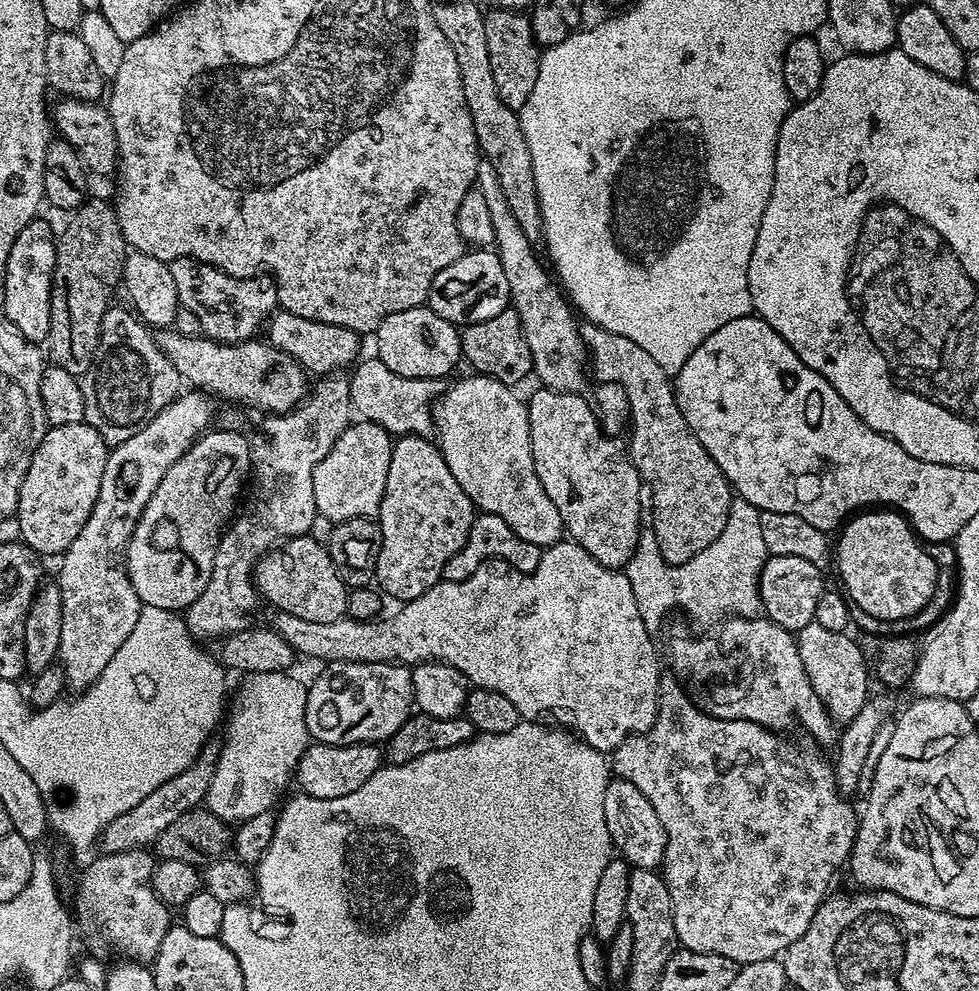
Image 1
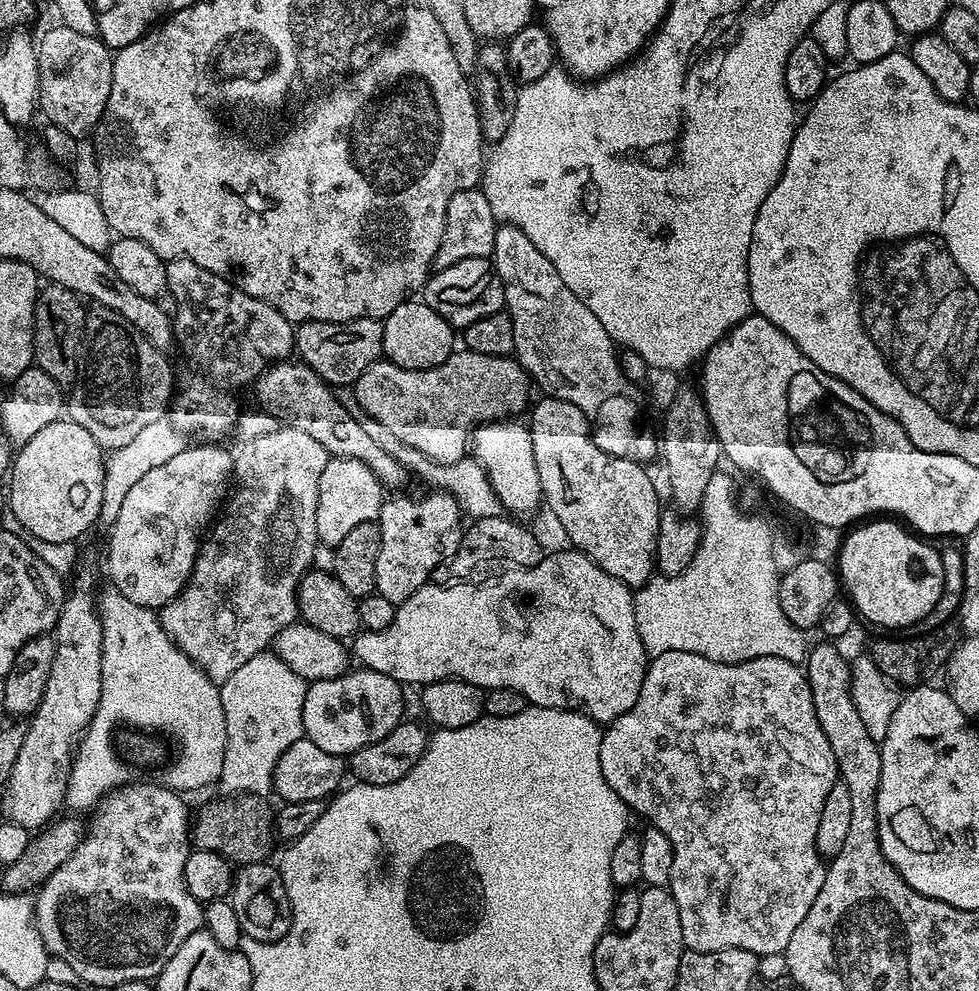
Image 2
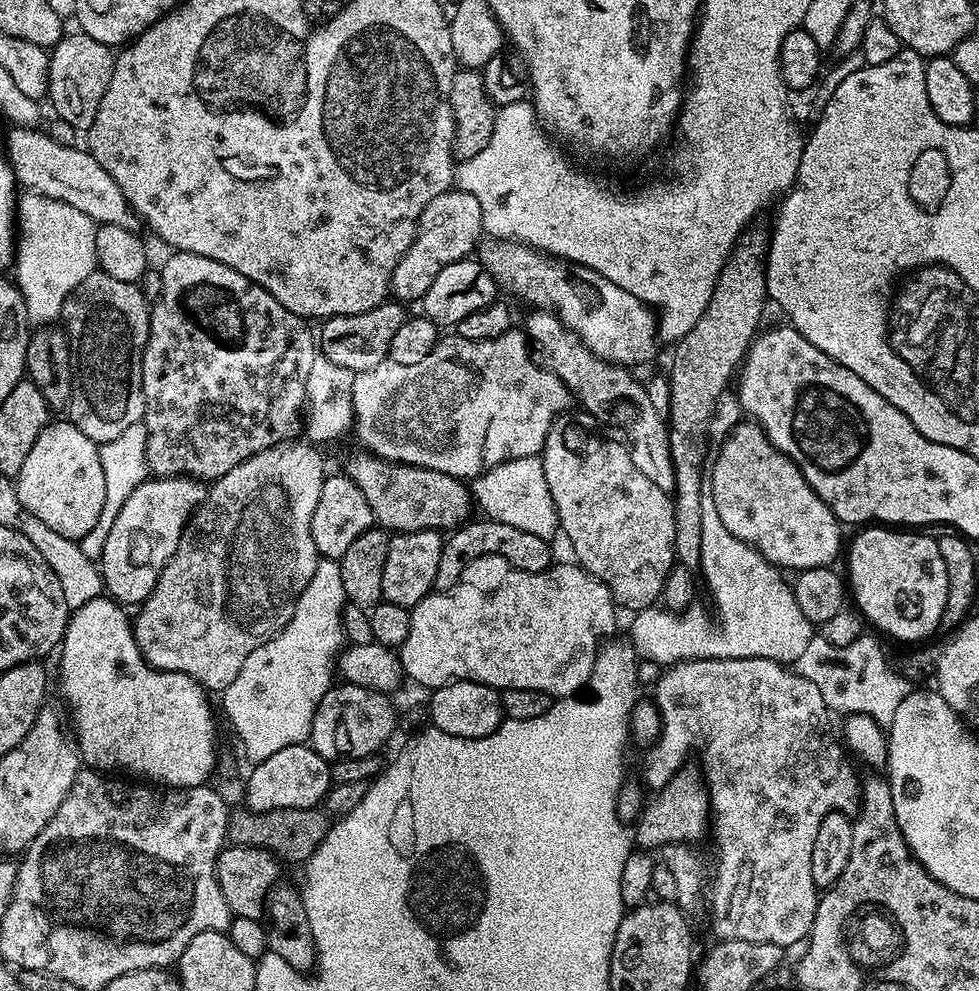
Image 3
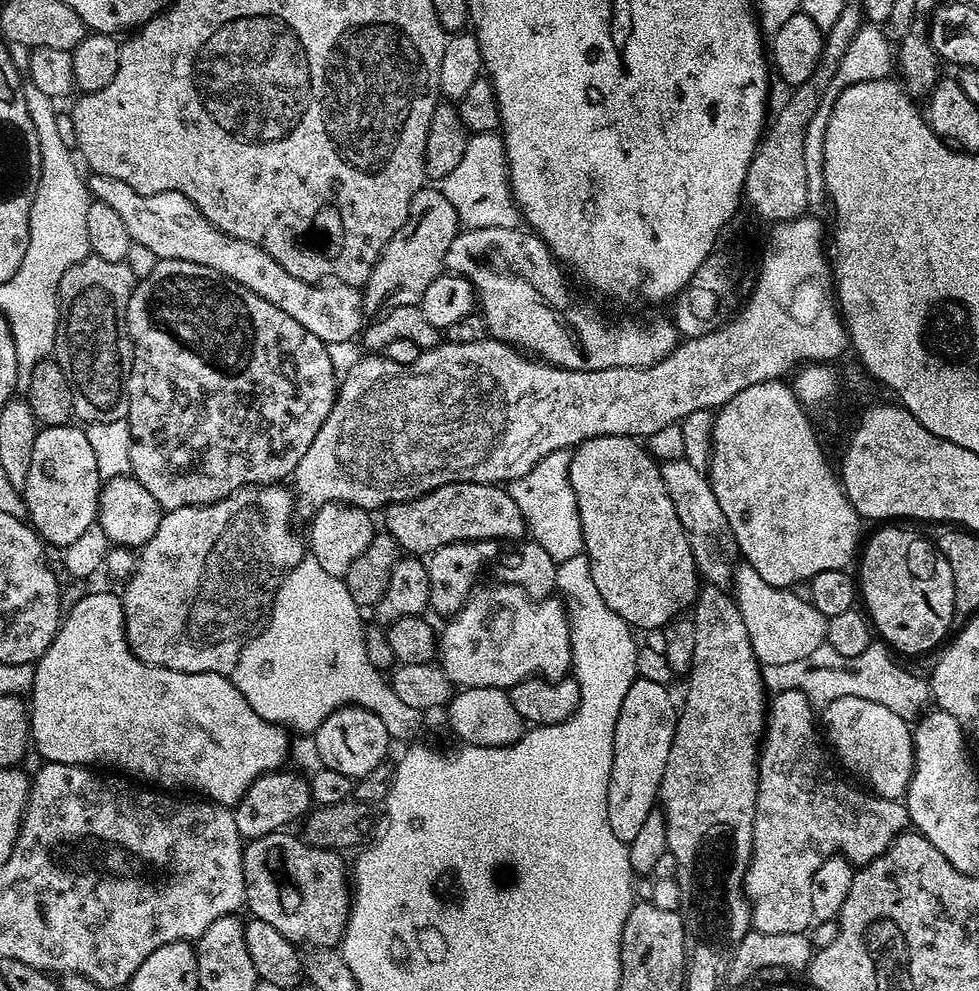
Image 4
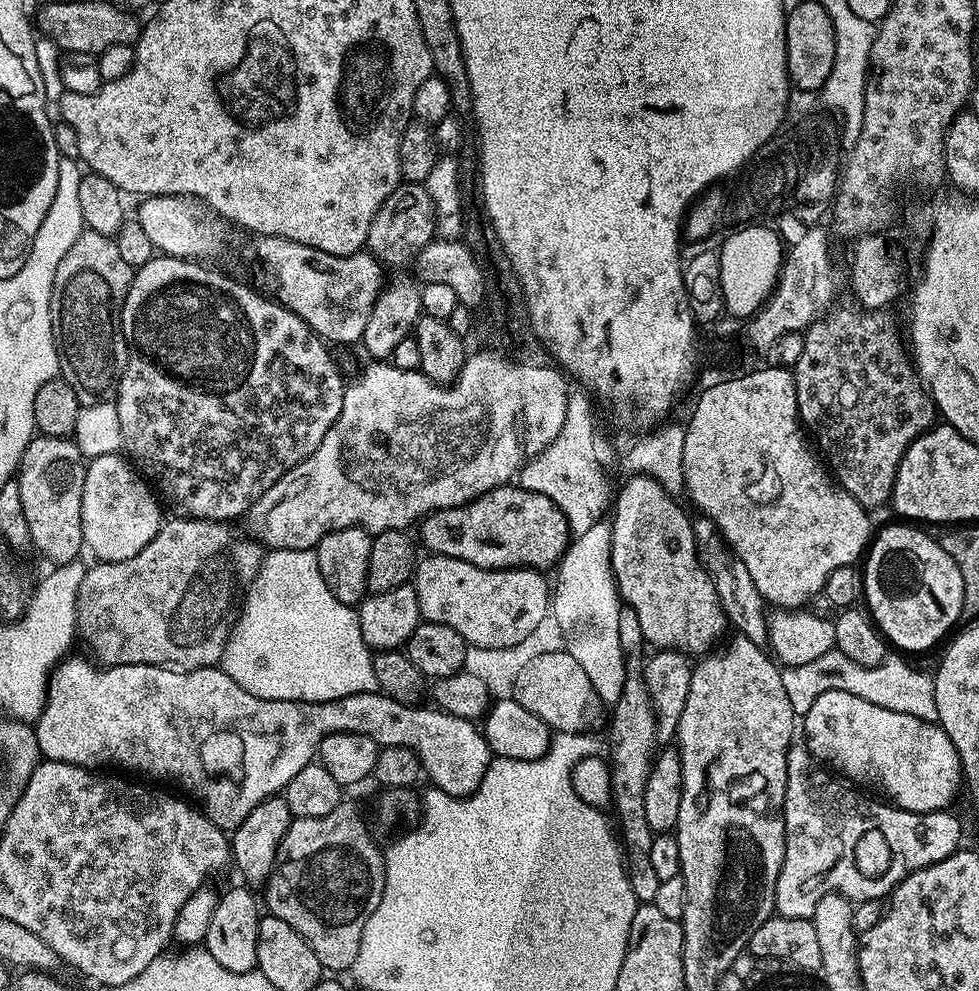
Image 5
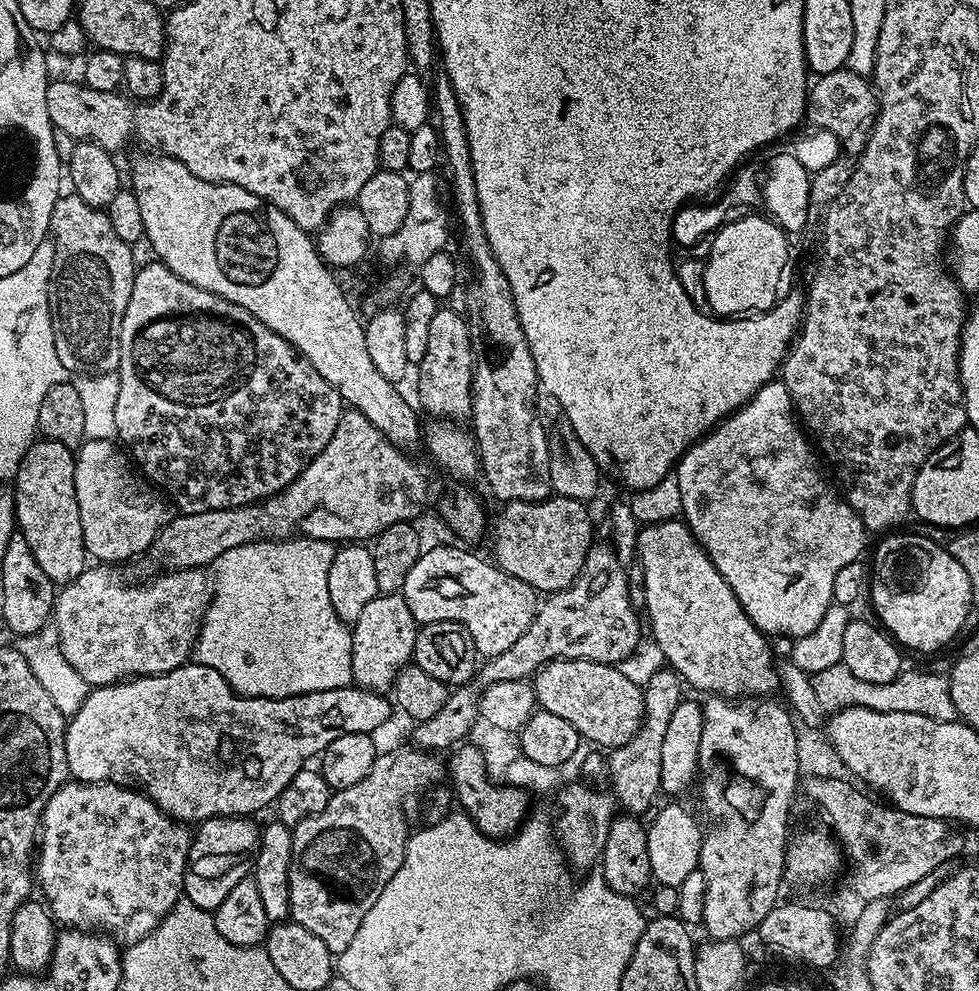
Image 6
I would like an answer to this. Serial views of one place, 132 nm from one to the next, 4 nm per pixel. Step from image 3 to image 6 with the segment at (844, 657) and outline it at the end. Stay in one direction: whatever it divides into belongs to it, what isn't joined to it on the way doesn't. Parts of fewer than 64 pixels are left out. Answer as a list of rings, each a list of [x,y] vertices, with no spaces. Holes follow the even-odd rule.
[[[844,663],[830,666],[813,675],[816,695],[826,711],[840,711],[844,708],[866,708],[879,713],[918,713],[938,721],[956,720],[956,707],[950,696],[949,682],[945,675],[928,672],[901,671],[900,676],[890,683],[864,682],[851,673]]]

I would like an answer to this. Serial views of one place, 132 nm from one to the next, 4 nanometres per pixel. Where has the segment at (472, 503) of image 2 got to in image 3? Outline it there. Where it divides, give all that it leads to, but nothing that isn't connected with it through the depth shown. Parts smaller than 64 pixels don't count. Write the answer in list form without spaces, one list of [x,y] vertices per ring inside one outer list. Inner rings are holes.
[[[540,456],[512,459],[485,469],[480,476],[473,477],[470,491],[475,505],[485,511],[489,519],[529,531],[544,539],[553,539],[559,529],[557,508],[546,485],[543,459]]]

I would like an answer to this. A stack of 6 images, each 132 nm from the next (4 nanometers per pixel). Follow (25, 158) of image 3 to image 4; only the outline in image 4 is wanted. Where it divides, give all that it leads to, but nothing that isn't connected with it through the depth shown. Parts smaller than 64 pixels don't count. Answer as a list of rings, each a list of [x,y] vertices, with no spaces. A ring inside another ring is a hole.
[[[109,176],[87,177],[88,191],[106,206],[111,206],[122,218],[126,230],[130,230],[133,244],[141,244],[152,250],[158,260],[181,260],[218,270],[228,280],[246,286],[258,298],[266,298],[278,310],[286,310],[294,322],[302,322],[314,338],[323,344],[335,346],[344,344],[361,335],[366,324],[364,298],[360,288],[339,282],[315,282],[299,280],[290,275],[266,250],[257,244],[234,238],[218,230],[196,208],[196,203],[180,192],[159,192],[158,194],[138,194],[126,182]]]

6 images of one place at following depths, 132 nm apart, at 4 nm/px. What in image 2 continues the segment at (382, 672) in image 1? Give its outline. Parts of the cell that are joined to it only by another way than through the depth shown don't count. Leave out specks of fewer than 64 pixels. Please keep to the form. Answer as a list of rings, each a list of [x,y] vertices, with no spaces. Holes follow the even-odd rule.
[[[363,666],[343,672],[338,678],[314,680],[302,706],[304,736],[335,756],[349,757],[390,734],[405,719],[402,685],[386,674],[378,674]]]

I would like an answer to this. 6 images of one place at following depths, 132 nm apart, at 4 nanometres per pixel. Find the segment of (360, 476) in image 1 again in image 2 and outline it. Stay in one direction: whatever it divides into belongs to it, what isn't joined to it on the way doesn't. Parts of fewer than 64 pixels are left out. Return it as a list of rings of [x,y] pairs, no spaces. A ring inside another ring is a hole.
[[[333,456],[326,462],[326,470],[322,470],[322,478],[318,478],[318,541],[321,544],[337,545],[350,534],[350,530],[362,526],[362,522],[379,521],[380,511],[386,499],[386,489],[378,482],[374,470],[360,462],[358,458],[342,458]]]

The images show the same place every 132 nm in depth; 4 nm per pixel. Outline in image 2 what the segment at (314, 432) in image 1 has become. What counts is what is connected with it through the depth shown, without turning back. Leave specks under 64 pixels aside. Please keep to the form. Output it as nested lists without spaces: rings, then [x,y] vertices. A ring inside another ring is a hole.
[[[276,426],[273,432],[264,432],[253,435],[252,439],[245,440],[234,452],[234,484],[240,489],[231,493],[230,499],[223,505],[222,515],[211,525],[206,539],[201,543],[200,551],[196,557],[196,565],[192,576],[186,582],[186,586],[178,595],[169,602],[165,608],[159,609],[158,615],[166,634],[178,645],[186,655],[203,670],[217,686],[223,684],[230,674],[236,673],[239,668],[246,666],[250,658],[254,658],[259,652],[265,651],[275,641],[276,635],[286,626],[297,623],[300,607],[296,601],[296,591],[300,588],[300,579],[313,567],[314,552],[318,543],[318,526],[316,515],[318,514],[318,478],[322,478],[322,470],[326,470],[326,462],[329,460],[327,450],[310,434],[306,434],[297,428]]]

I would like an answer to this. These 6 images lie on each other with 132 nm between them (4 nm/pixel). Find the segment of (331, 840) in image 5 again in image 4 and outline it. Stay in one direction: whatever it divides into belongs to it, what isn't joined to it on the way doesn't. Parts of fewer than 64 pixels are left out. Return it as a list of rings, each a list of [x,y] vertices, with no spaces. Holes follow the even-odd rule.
[[[281,830],[271,832],[257,840],[249,840],[244,845],[244,903],[247,911],[252,911],[251,915],[262,922],[270,922],[278,934],[282,934],[287,940],[292,941],[297,946],[311,945],[312,948],[330,948],[335,949],[344,938],[344,928],[348,925],[348,913],[352,910],[352,892],[350,891],[350,868],[344,865],[344,860],[339,851],[330,848],[317,848],[309,841],[296,836],[292,830]]]

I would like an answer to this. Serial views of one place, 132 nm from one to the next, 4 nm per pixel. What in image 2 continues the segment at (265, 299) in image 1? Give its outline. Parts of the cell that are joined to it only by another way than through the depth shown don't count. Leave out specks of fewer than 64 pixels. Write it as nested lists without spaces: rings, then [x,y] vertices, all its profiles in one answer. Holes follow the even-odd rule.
[[[169,260],[167,261],[166,267],[168,269],[167,291],[178,296],[179,298],[186,298],[186,296],[188,296],[188,301],[186,298],[183,303],[181,303],[180,309],[177,312],[177,316],[174,319],[174,340],[178,345],[178,348],[180,344],[181,350],[184,351],[194,363],[196,363],[196,369],[194,369],[193,372],[181,382],[181,384],[179,381],[178,391],[175,393],[174,399],[170,404],[170,419],[172,423],[180,429],[181,432],[188,434],[191,433],[190,431],[192,431],[194,435],[201,436],[201,438],[204,439],[201,441],[224,442],[224,439],[226,439],[228,435],[231,437],[233,433],[235,433],[237,423],[241,419],[240,404],[238,401],[236,401],[236,396],[234,393],[232,393],[232,391],[234,391],[235,388],[244,388],[247,386],[247,384],[249,387],[249,385],[255,381],[257,376],[263,374],[265,368],[279,361],[287,360],[293,355],[294,349],[296,347],[296,334],[294,331],[294,325],[292,321],[287,320],[286,317],[284,317],[274,306],[270,306],[266,302],[262,302],[258,298],[254,298],[250,294],[246,294],[238,286],[231,284],[229,280],[222,279],[222,277],[220,277],[218,274],[210,274],[210,270],[206,270],[194,262],[190,262],[189,260]]]

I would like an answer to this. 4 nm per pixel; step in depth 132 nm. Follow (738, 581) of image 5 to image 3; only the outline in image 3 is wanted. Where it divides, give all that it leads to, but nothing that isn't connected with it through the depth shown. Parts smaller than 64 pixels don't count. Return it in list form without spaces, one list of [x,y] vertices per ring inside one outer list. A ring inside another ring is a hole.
[[[551,310],[529,311],[528,328],[526,335],[534,345],[535,351],[544,355],[543,363],[549,372],[554,373],[567,386],[573,397],[580,400],[579,407],[587,412],[589,417],[607,416],[615,406],[621,402],[633,404],[635,412],[630,429],[630,442],[628,449],[634,466],[654,486],[666,493],[675,491],[673,458],[669,448],[669,427],[663,413],[654,406],[645,388],[631,376],[627,367],[612,364],[609,360],[598,358],[575,336],[568,327],[558,319],[555,312]]]

